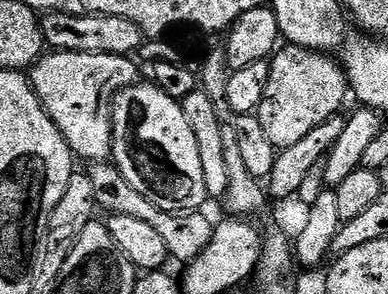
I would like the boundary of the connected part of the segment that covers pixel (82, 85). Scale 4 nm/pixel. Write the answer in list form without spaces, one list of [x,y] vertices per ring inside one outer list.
[[[48,51],[31,66],[32,89],[79,160],[104,163],[111,158],[112,99],[127,85],[137,84],[137,62],[132,60],[113,53]]]

